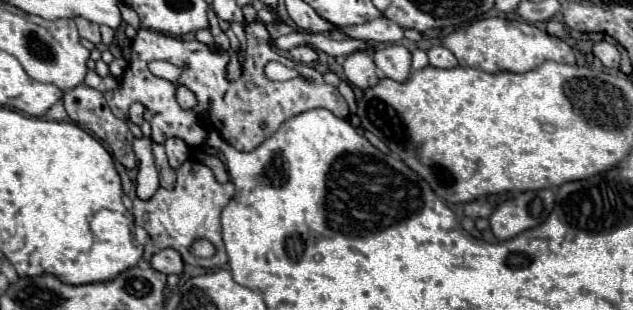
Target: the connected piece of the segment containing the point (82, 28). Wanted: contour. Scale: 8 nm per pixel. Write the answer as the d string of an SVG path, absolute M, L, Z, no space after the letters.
M75 18L75 24L77 24L77 28L79 28L79 36L81 36L81 38L91 40L93 44L99 44L99 42L101 42L99 28L97 28L93 22L89 22L89 20L85 20L85 18Z

